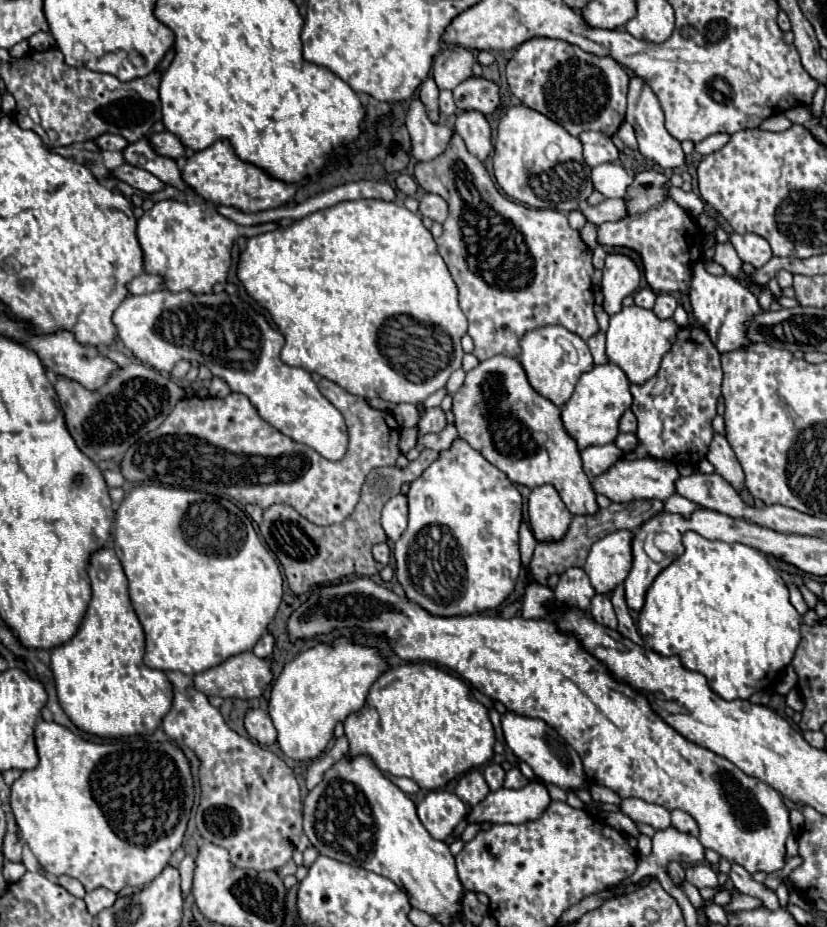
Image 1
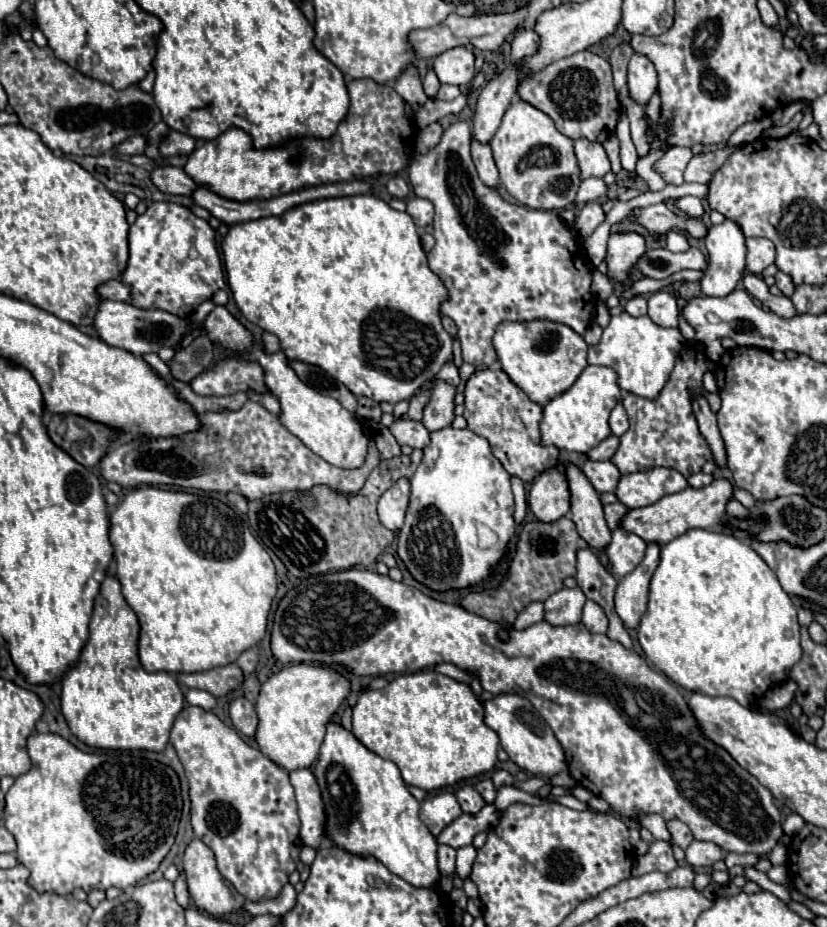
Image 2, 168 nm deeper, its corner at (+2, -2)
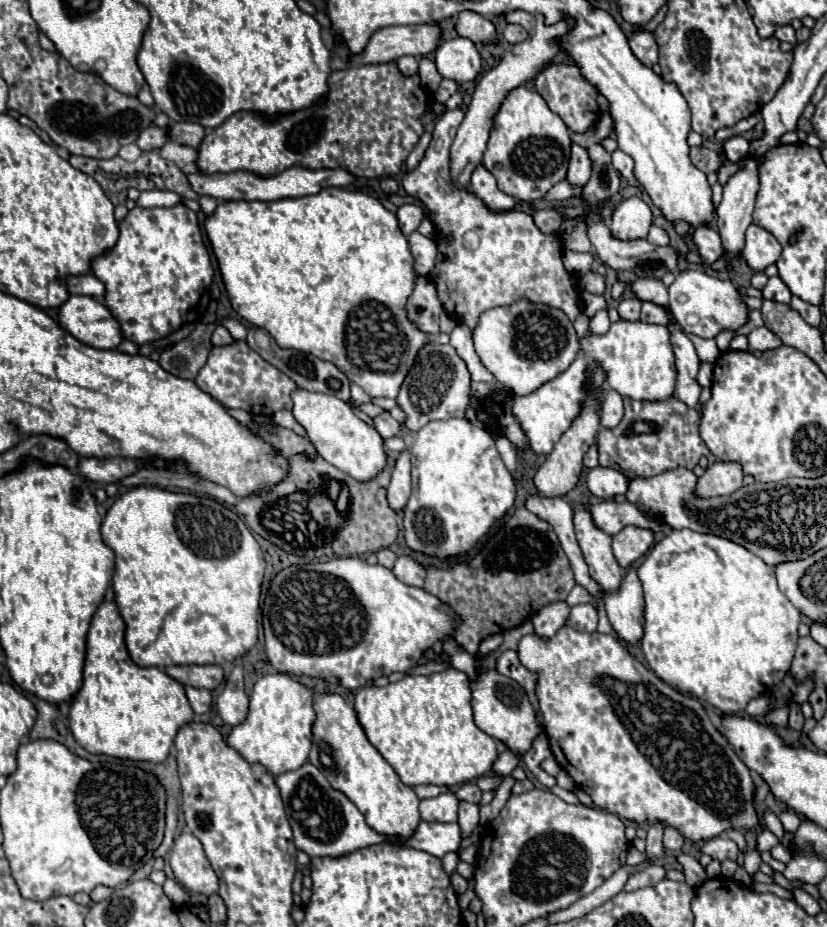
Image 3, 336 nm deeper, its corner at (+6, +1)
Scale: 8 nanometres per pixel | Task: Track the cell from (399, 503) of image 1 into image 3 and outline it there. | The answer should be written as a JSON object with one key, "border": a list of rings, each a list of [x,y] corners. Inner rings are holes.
{"border":[[[404,449],[398,453],[392,477],[390,477],[390,487],[388,487],[388,501],[394,511],[400,511],[406,507],[406,501],[412,491],[412,481],[410,481],[410,453]]]}

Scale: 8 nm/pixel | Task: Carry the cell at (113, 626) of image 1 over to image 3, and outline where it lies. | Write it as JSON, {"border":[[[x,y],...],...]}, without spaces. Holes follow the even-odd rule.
{"border":[[[104,601],[88,631],[84,683],[70,703],[74,739],[94,755],[160,763],[168,757],[178,729],[194,719],[184,687],[158,667],[138,667],[124,645],[126,625],[112,601]]]}

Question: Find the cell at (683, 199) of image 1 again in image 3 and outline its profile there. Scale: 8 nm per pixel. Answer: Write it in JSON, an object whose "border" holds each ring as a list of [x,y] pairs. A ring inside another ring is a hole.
{"border":[[[560,181],[560,183],[556,183],[556,185],[544,195],[544,199],[546,199],[546,201],[566,201],[566,199],[570,199],[570,197],[576,197],[578,193],[580,193],[580,189],[570,187],[566,181]]]}

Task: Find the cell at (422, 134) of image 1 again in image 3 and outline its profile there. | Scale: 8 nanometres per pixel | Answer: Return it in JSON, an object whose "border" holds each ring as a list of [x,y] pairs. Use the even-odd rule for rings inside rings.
{"border":[[[404,55],[404,57],[400,57],[396,63],[398,63],[398,69],[400,69],[404,75],[414,75],[414,73],[418,73],[418,61],[416,61],[416,57],[412,57],[412,55]]]}

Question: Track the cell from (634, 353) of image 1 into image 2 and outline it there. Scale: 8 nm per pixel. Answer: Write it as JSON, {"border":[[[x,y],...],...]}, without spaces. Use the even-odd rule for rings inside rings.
{"border":[[[622,312],[610,318],[602,340],[588,348],[588,364],[612,368],[618,374],[622,390],[644,398],[656,398],[674,368],[674,358],[680,352],[682,342],[684,338],[678,328],[662,328],[648,316],[630,316],[628,312]]]}

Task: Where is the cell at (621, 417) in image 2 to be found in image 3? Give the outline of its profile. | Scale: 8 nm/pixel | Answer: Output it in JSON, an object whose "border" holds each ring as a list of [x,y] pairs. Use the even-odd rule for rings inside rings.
{"border":[[[606,389],[602,399],[602,411],[600,411],[600,423],[602,427],[616,427],[624,415],[622,397],[614,389]]]}

